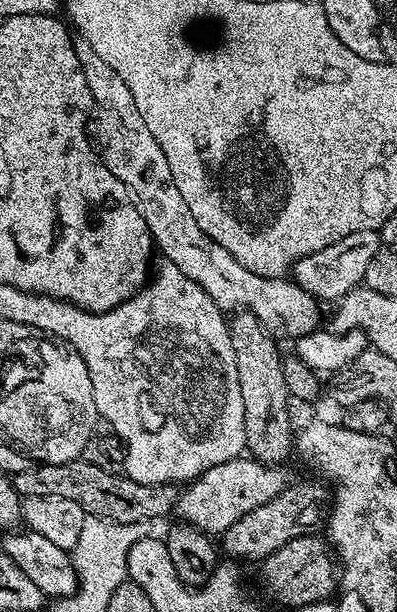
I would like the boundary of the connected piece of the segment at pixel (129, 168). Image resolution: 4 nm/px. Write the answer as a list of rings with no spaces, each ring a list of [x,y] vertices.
[[[74,38],[73,48],[93,98],[91,142],[107,169],[128,187],[156,250],[160,254],[162,251],[175,269],[191,277],[220,311],[252,315],[265,332],[278,341],[296,341],[318,330],[322,326],[322,304],[310,291],[304,291],[298,283],[285,277],[268,279],[251,273],[251,269],[239,265],[219,241],[199,229],[199,221],[191,217],[191,209],[187,209],[187,201],[183,201],[183,193],[179,193],[179,185],[175,185],[175,177],[171,177],[171,165],[167,165],[159,141],[151,137],[151,129],[147,129],[147,121],[143,121],[143,113],[139,113],[139,105],[135,105],[135,97],[131,97],[131,89],[127,89],[127,81],[123,81],[107,61],[102,61],[85,39]]]

